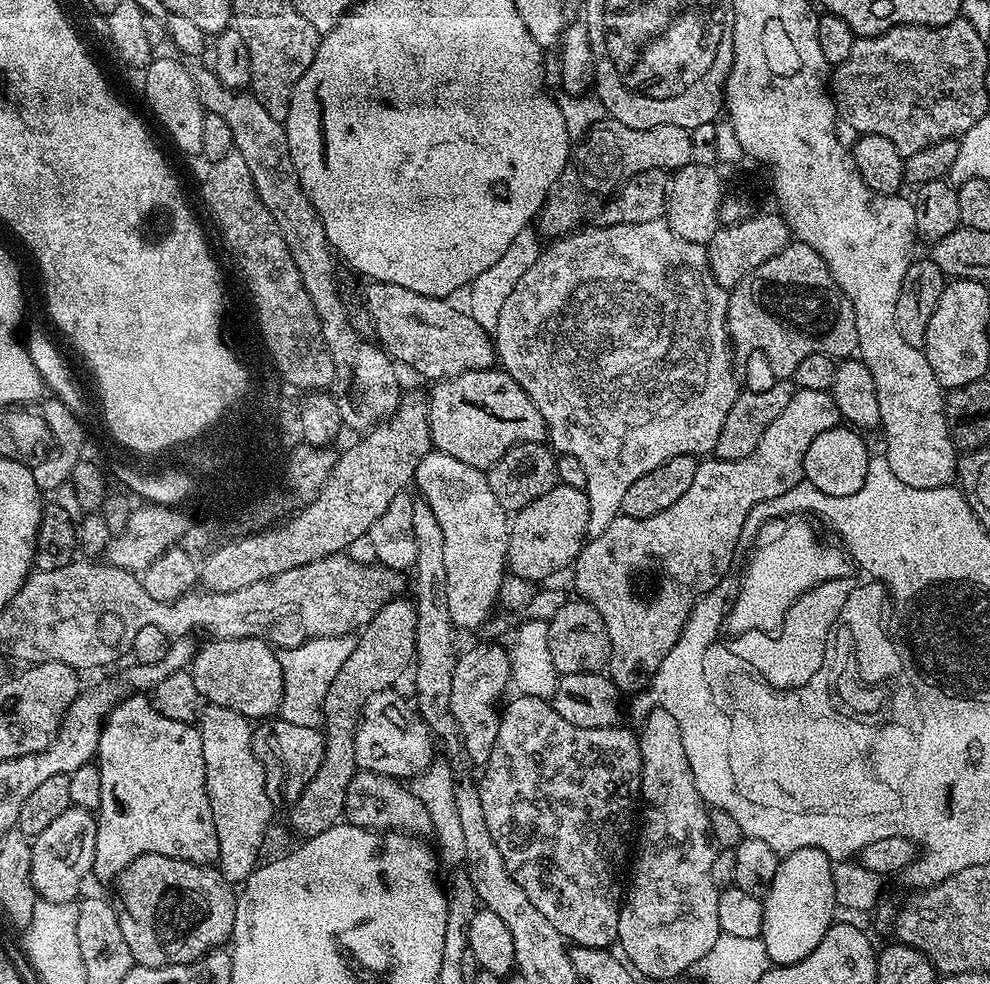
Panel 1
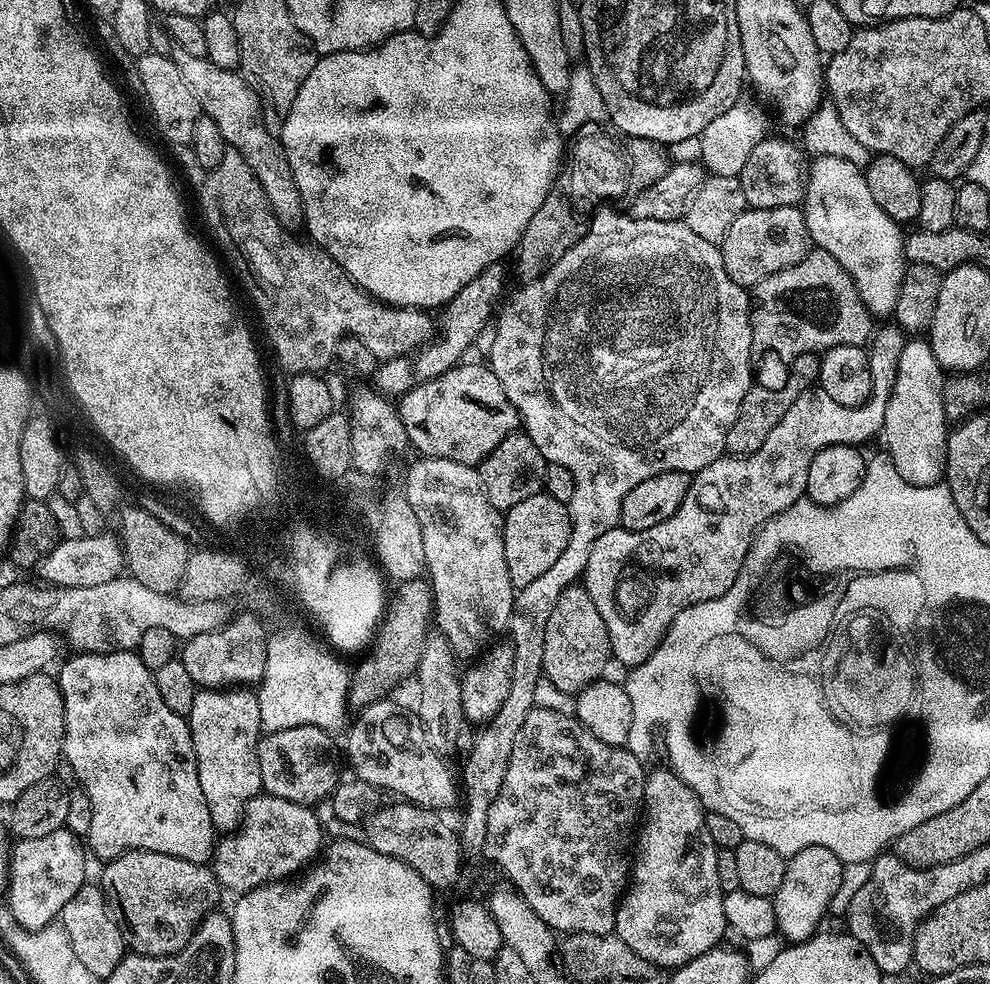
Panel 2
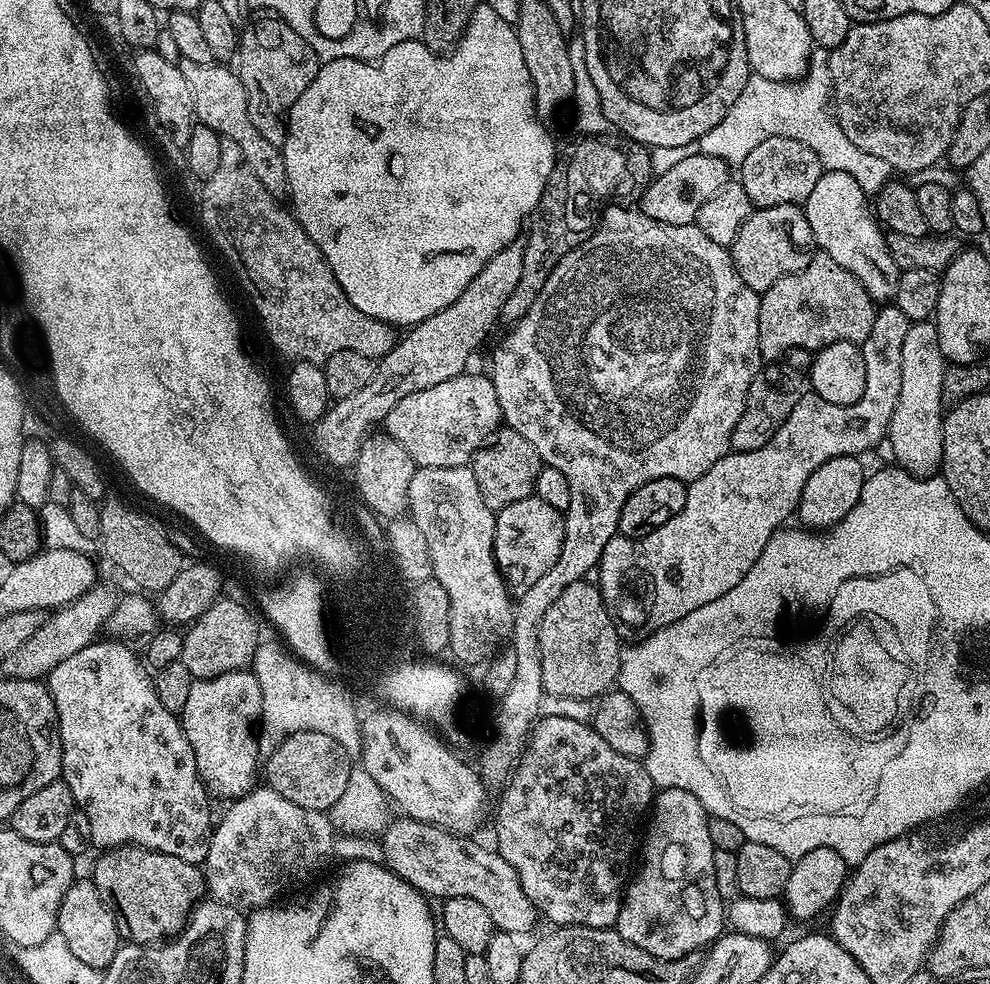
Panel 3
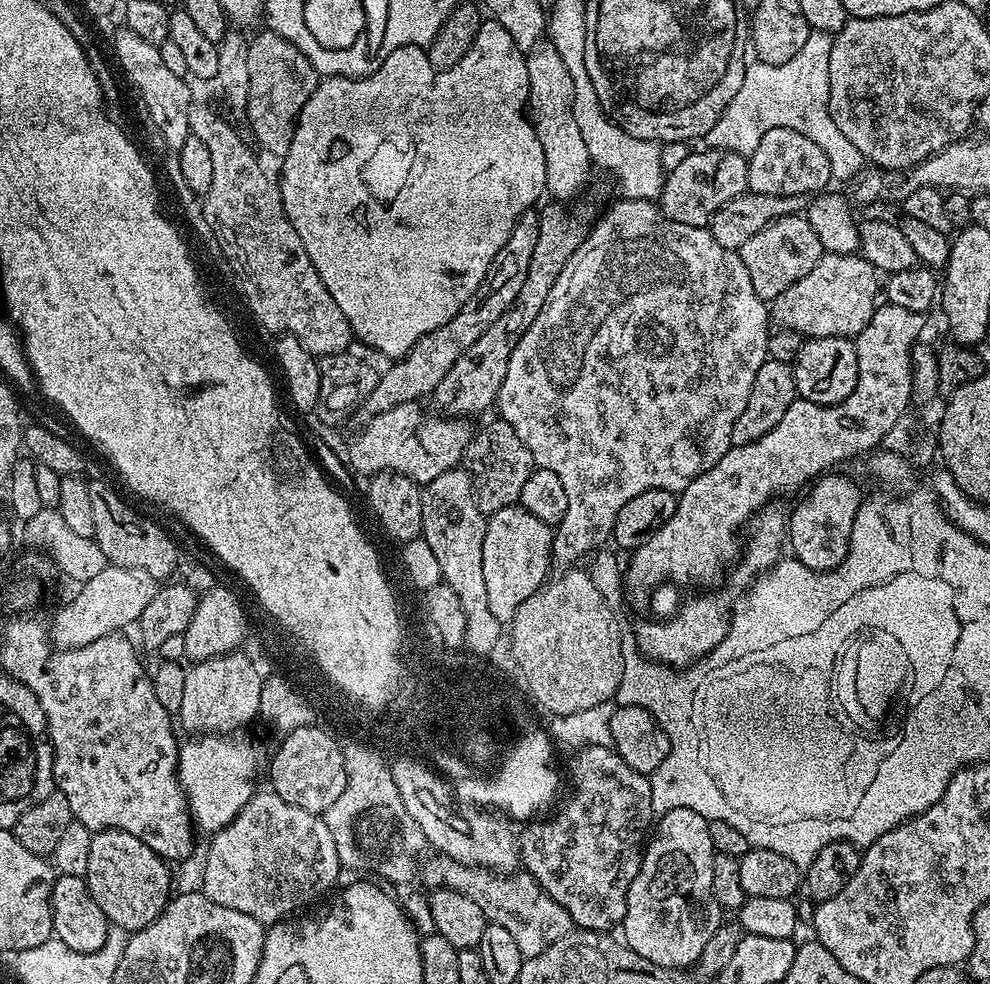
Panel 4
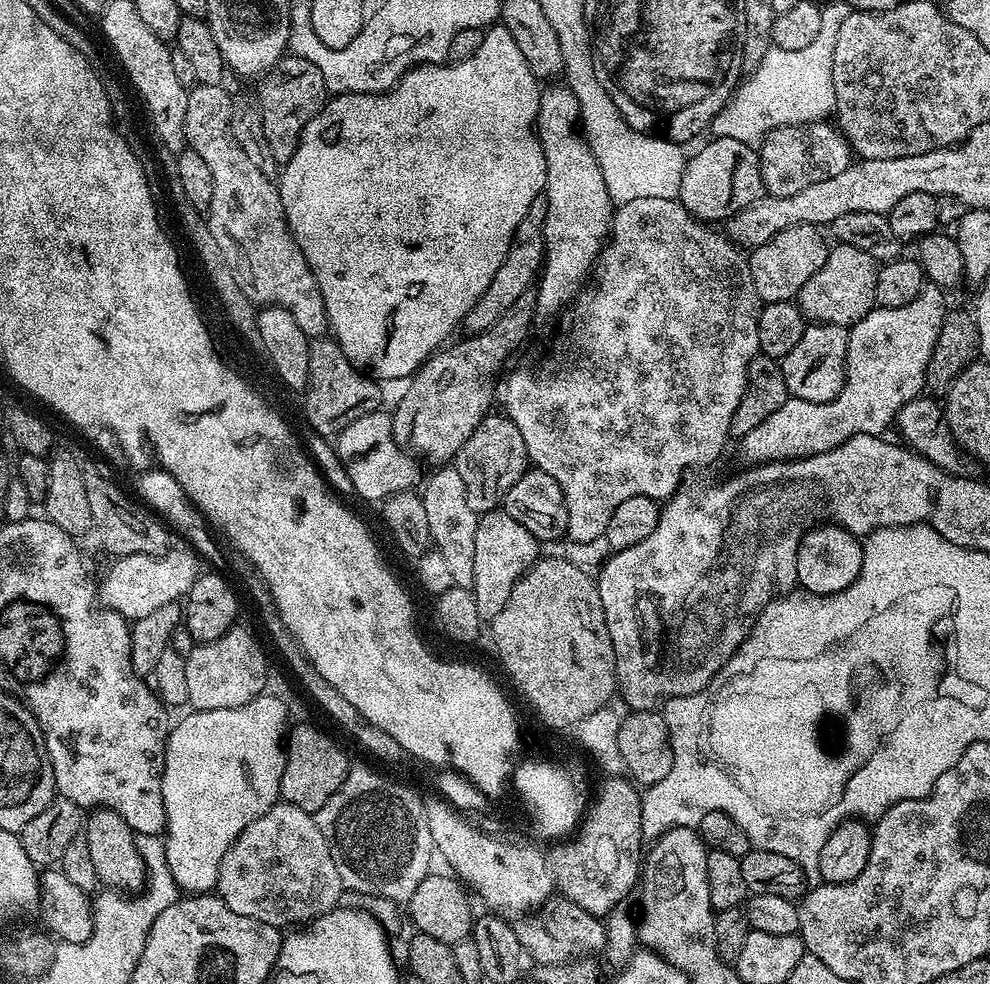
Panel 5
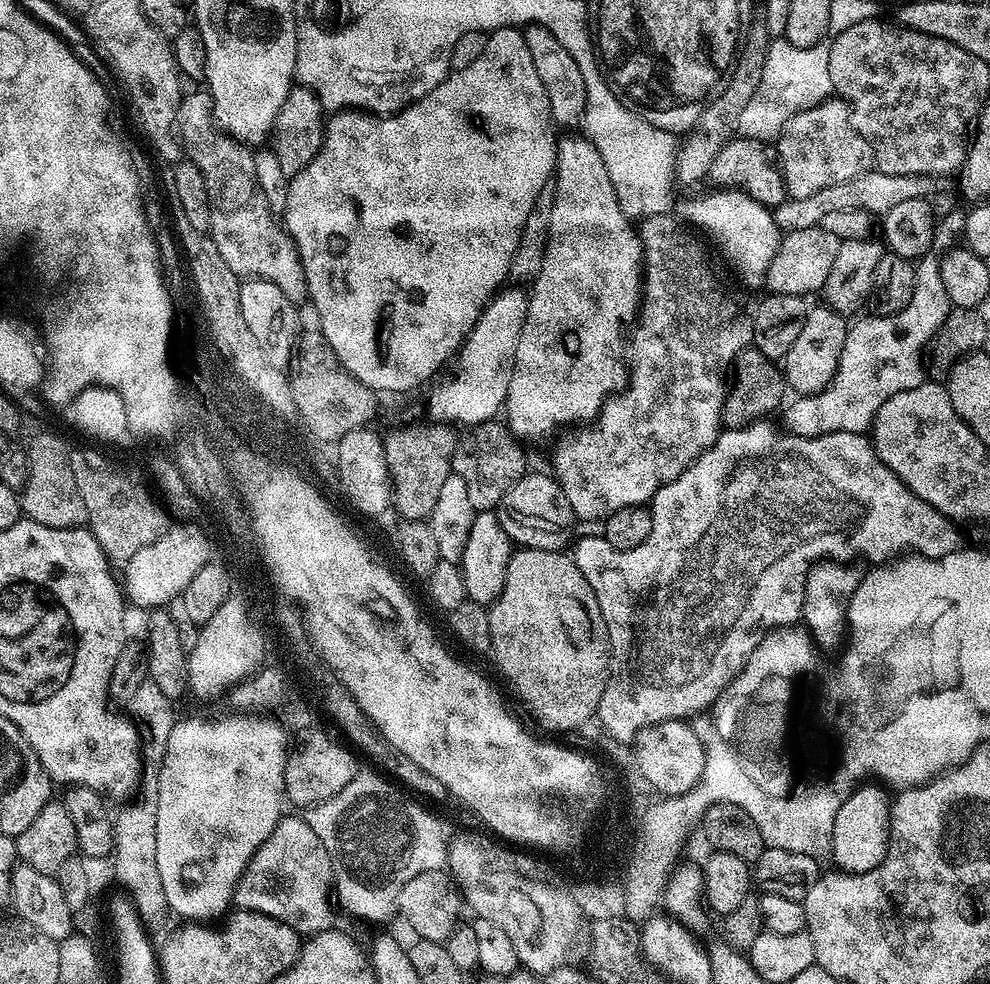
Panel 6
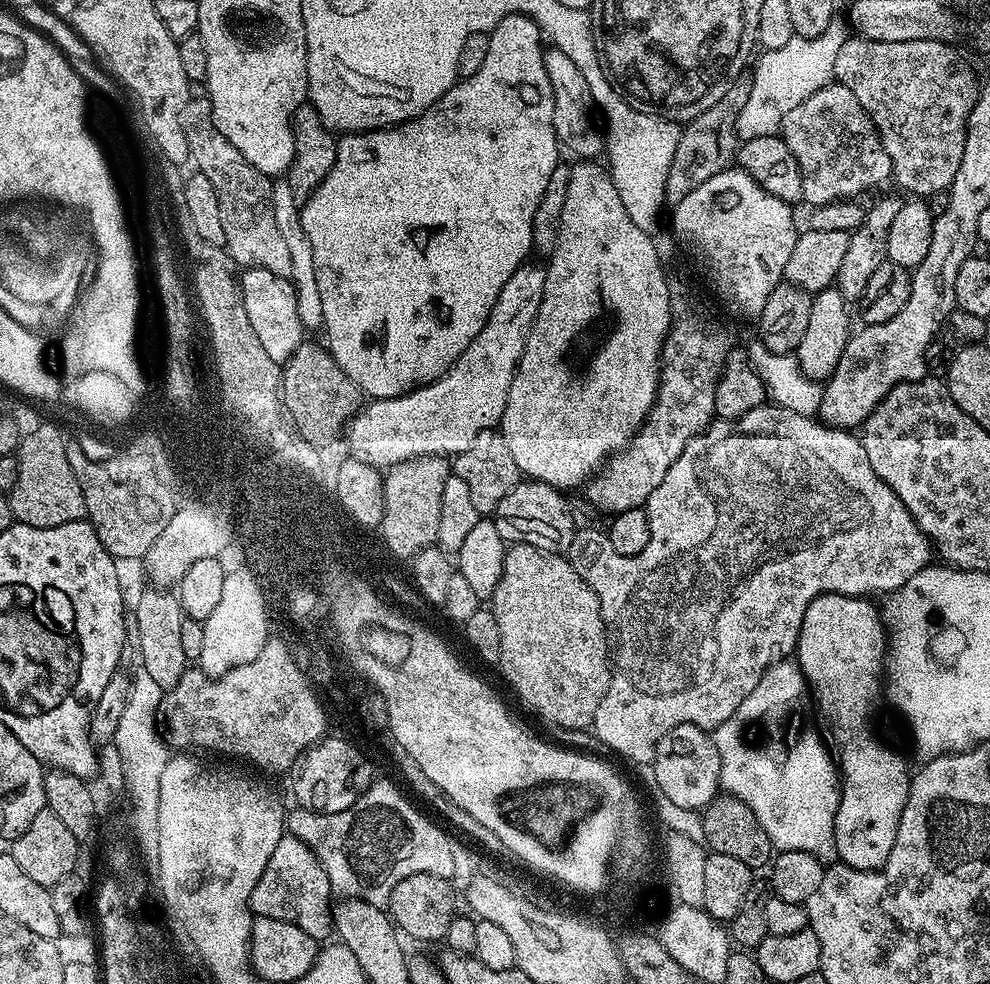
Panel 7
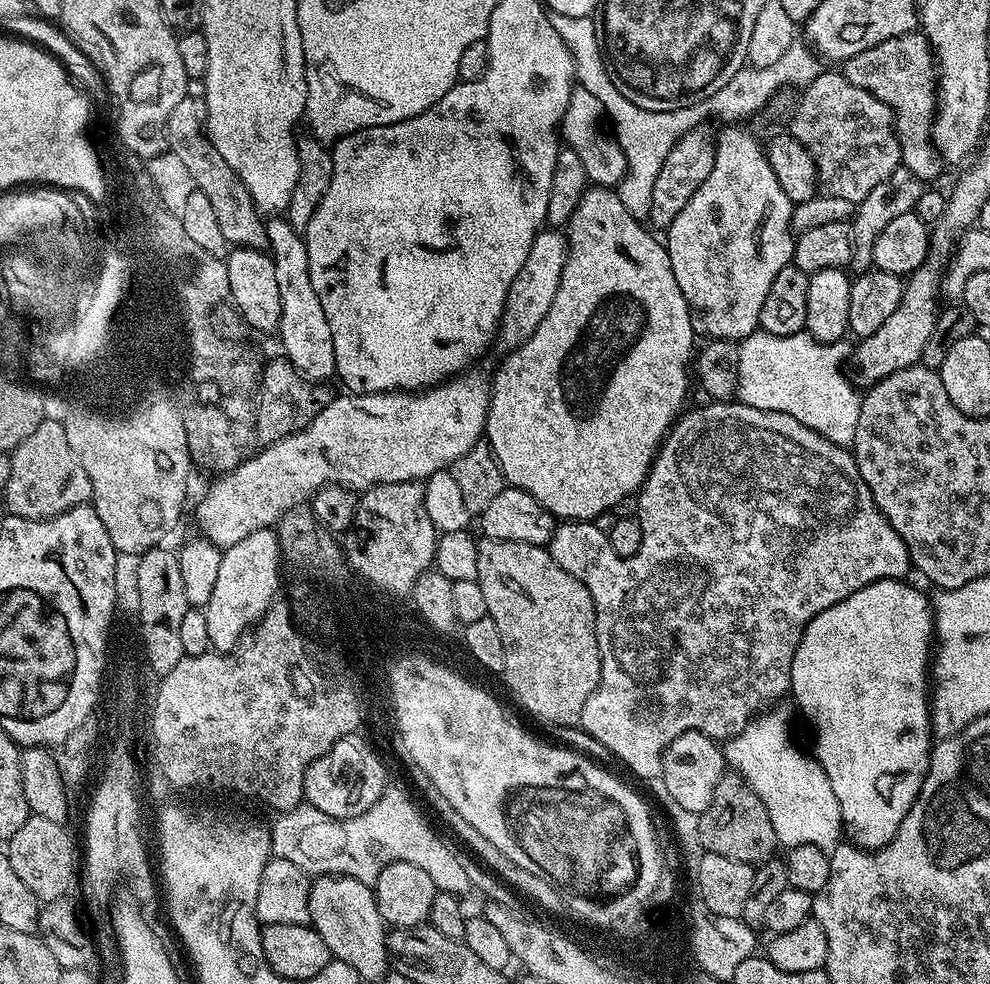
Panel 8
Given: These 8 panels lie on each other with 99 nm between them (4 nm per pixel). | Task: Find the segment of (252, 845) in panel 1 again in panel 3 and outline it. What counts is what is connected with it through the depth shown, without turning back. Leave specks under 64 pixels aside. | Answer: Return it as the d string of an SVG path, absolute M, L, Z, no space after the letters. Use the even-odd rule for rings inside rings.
M250 670L223 672L205 680L193 679L190 695L186 698L186 706L178 714L178 719L194 750L194 762L200 780L215 799L217 796L218 799L224 800L223 802L234 801L252 791L257 783L258 769L262 764L258 743L258 721L261 710L262 686L258 686L258 678Z

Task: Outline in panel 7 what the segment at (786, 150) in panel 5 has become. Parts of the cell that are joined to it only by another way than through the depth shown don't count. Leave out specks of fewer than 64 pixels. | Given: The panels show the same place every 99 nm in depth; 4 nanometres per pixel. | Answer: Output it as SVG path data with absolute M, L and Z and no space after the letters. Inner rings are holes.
M835 82L810 94L806 102L794 106L778 133L790 146L798 170L802 170L803 203L808 206L859 197L859 192L874 188L891 177L890 154L882 146L871 118L862 110L846 86Z

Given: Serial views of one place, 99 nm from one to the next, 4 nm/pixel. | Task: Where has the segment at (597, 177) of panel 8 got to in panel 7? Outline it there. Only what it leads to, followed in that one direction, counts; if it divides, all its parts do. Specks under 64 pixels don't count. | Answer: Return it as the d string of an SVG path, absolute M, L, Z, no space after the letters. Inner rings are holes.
M551 46L544 49L544 61L546 62L546 75L550 78L550 90L554 90L554 130L557 140L567 151L569 148L580 160L596 160L603 157L606 152L606 136L603 131L595 132L592 129L594 105L590 94L590 86L586 86L586 78L582 75L582 70L578 70L578 66L574 66L574 62L567 54L562 54L562 50Z

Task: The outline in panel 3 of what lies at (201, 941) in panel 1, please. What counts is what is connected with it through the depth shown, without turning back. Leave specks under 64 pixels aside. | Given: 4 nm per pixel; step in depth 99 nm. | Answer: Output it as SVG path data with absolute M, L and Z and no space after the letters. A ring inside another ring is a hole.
M123 844L121 848L109 848L99 855L90 872L90 878L102 902L106 902L114 914L120 935L125 941L151 946L179 936L187 926L193 908L205 899L203 871L190 862L182 862L182 858L174 858L174 854L162 854L158 850L150 850L137 844Z

